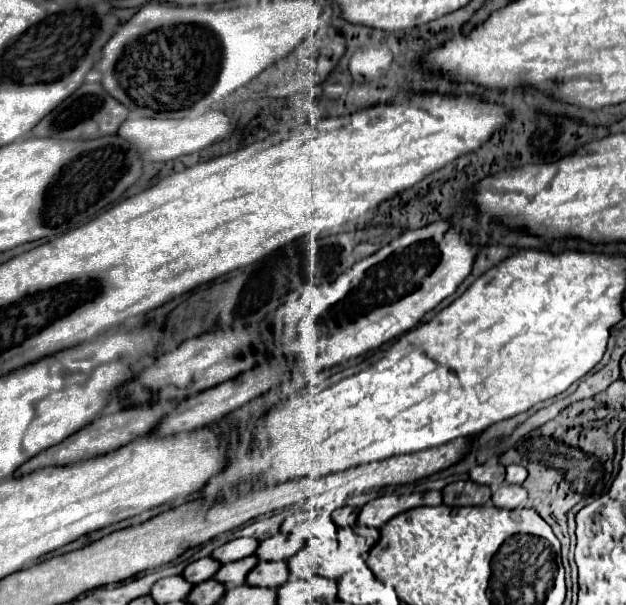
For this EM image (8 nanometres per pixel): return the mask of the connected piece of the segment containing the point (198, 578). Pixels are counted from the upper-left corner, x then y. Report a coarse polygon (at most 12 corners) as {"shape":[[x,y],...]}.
{"shape":[[203,557],[183,571],[191,585],[203,583],[217,573],[215,559]]}

